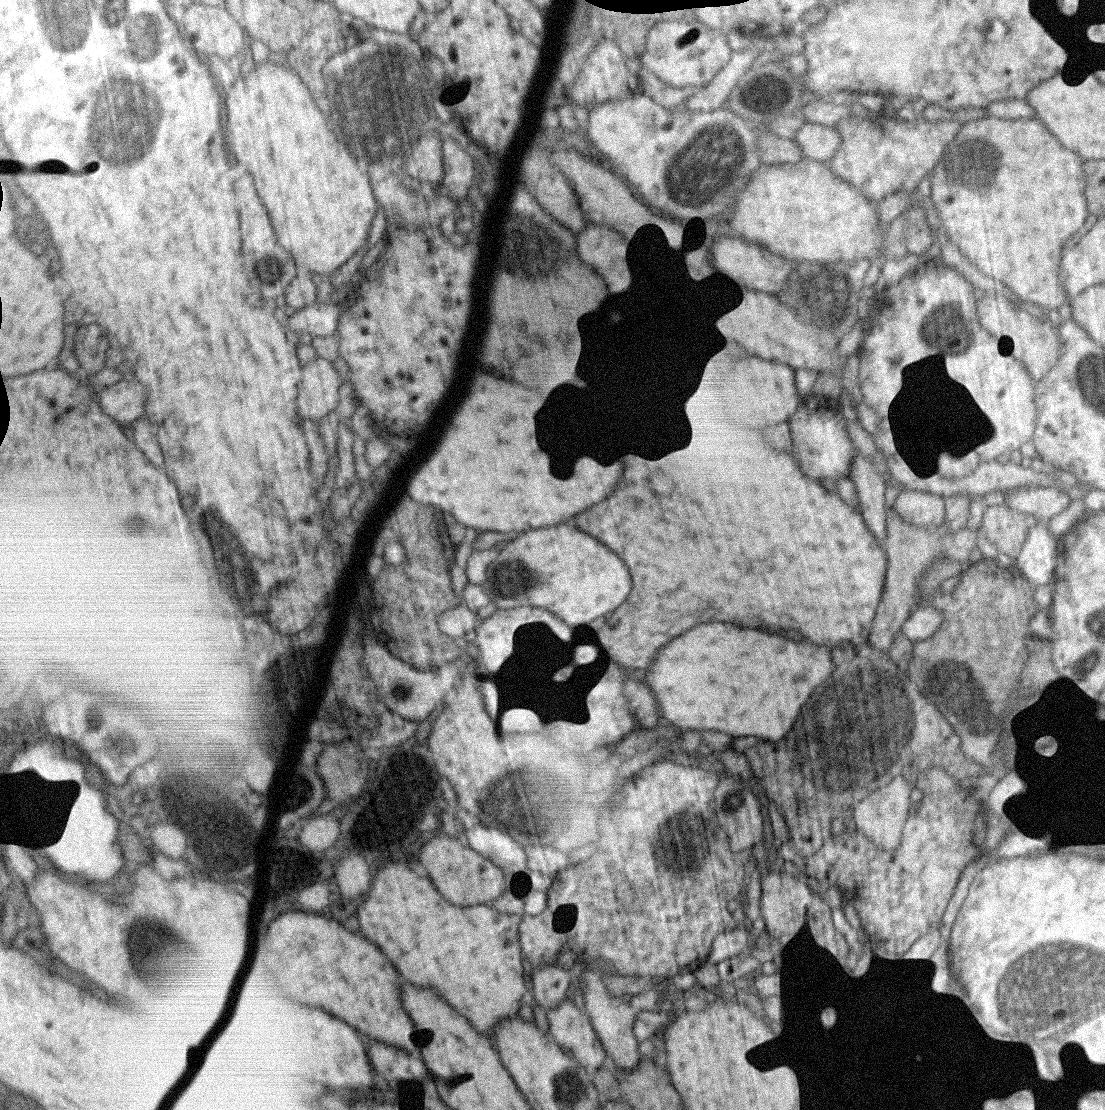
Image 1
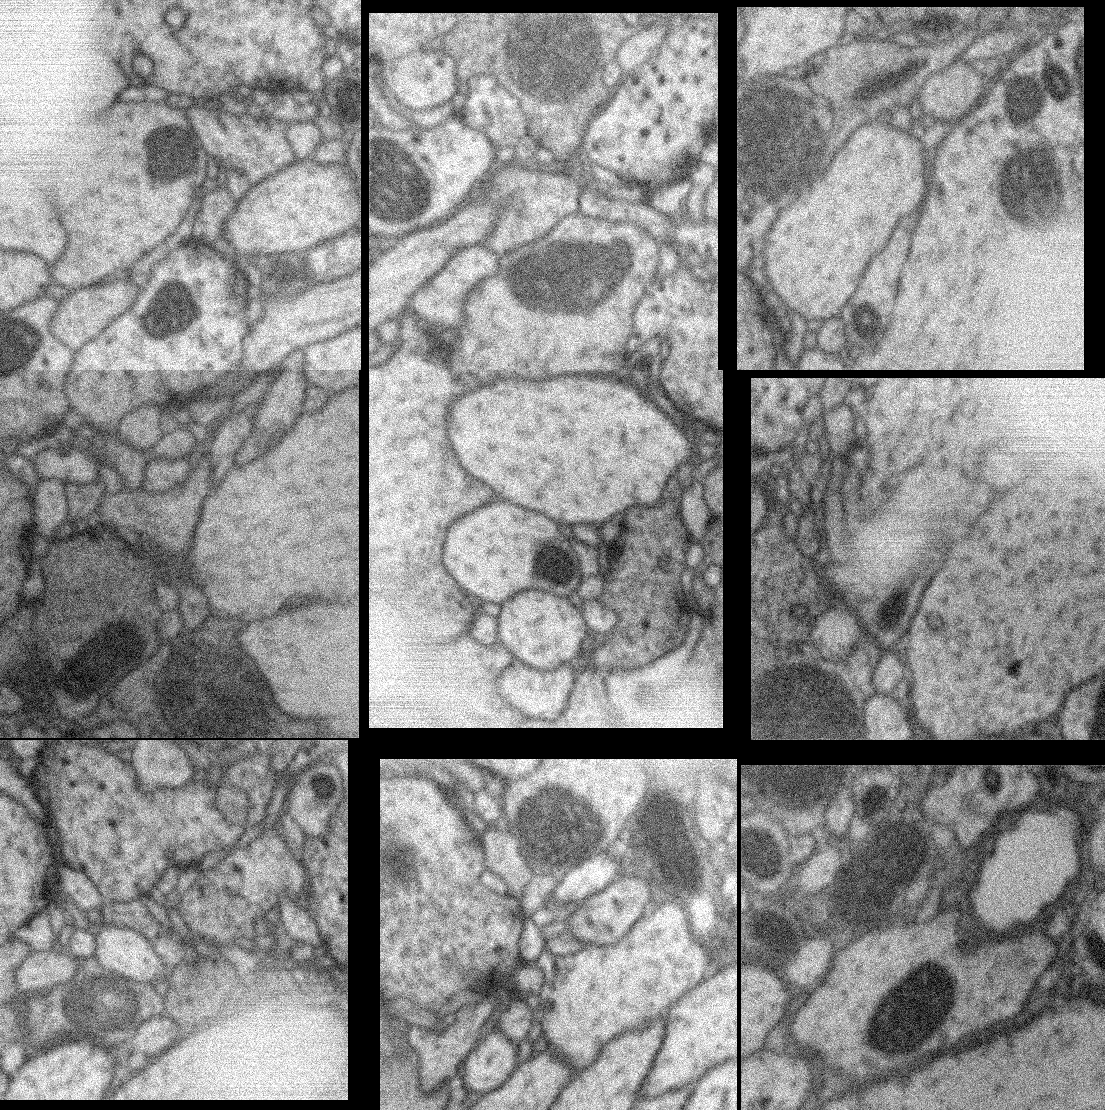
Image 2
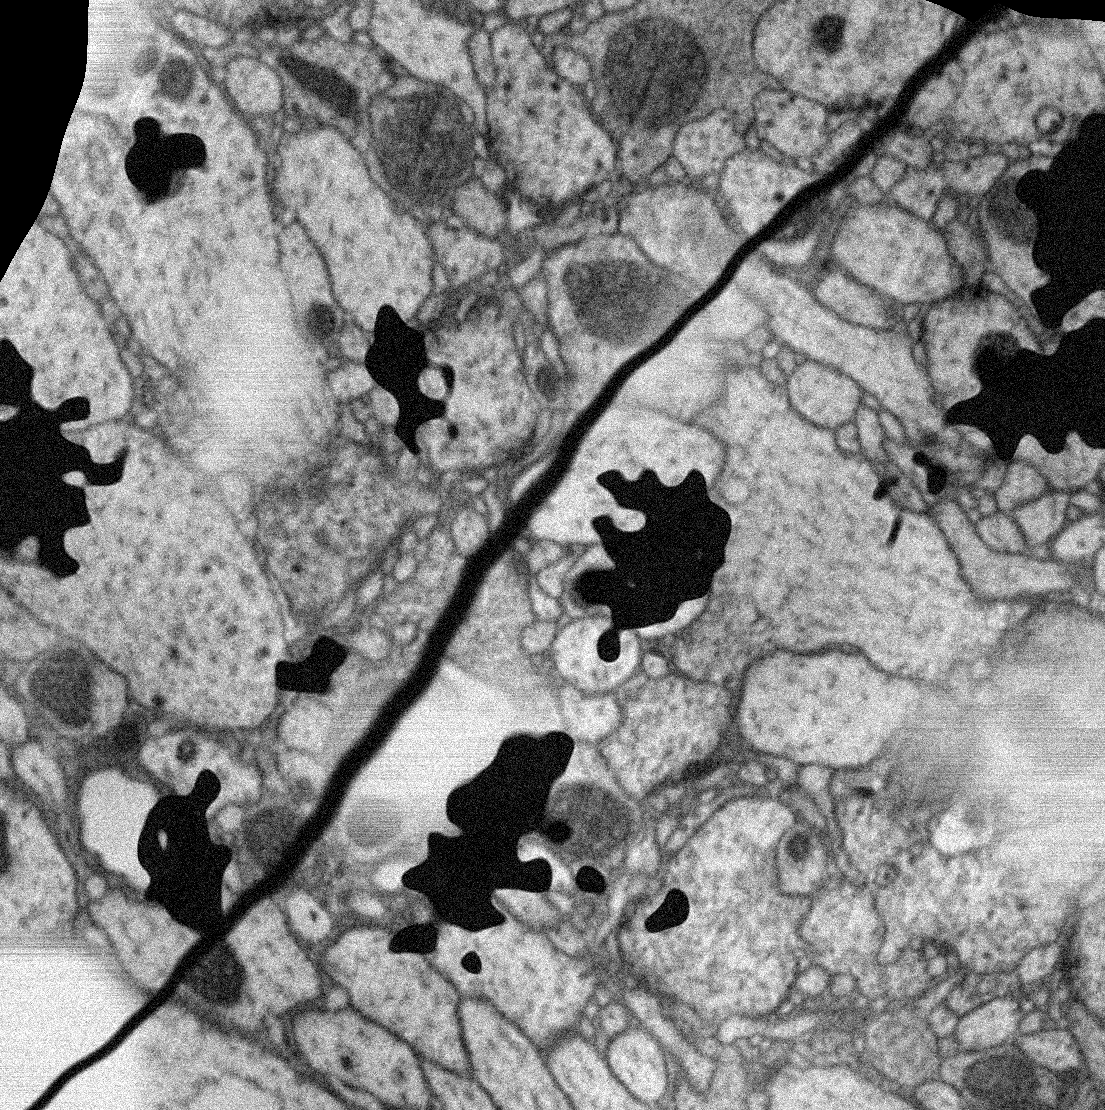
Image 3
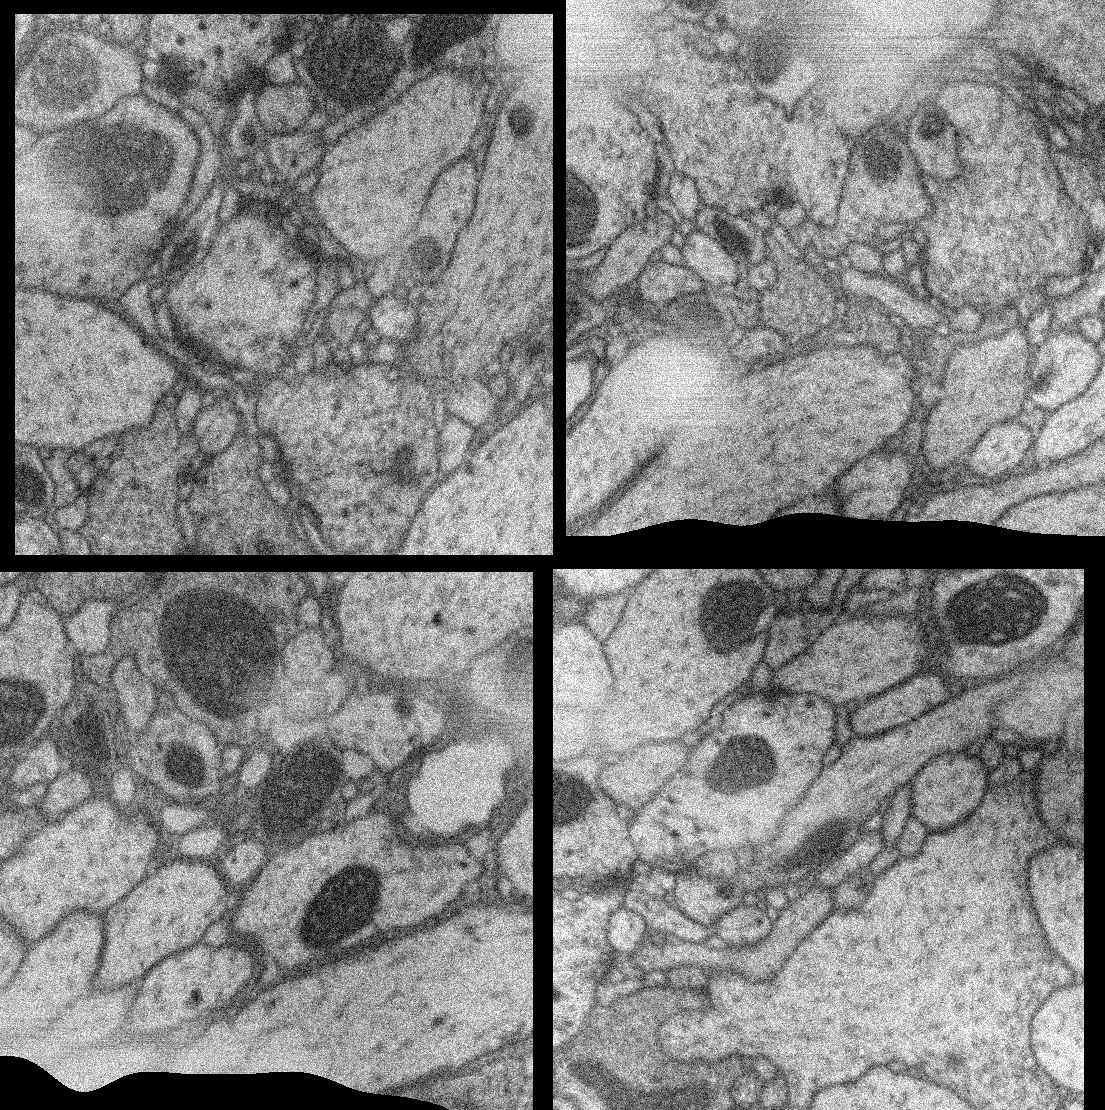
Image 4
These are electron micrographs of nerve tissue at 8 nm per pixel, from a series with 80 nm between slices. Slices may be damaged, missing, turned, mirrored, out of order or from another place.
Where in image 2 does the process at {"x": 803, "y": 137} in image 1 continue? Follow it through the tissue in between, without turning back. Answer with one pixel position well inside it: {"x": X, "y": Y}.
{"x": 305, "y": 136}

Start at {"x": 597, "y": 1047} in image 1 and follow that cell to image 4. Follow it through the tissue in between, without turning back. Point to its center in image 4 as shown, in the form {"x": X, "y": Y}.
{"x": 1067, "y": 365}

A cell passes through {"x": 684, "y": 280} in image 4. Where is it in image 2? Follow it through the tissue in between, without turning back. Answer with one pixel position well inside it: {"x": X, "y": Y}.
{"x": 42, "y": 970}

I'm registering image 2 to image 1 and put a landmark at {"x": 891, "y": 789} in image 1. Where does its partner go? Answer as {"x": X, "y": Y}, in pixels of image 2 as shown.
{"x": 154, "y": 744}

